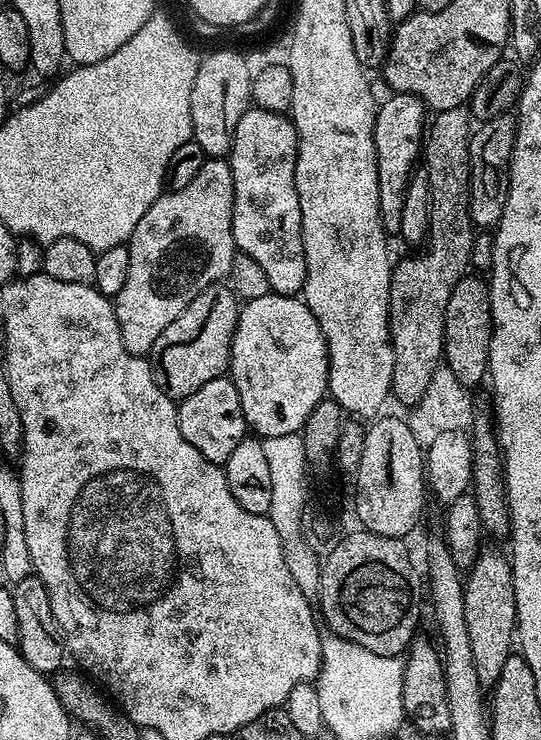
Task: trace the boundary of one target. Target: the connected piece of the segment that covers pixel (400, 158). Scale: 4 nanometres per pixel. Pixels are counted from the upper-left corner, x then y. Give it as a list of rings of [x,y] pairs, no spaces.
[[[392,92],[379,101],[374,122],[374,150],[378,166],[378,210],[385,233],[395,233],[402,226],[402,202],[414,165],[422,152],[426,131],[426,109],[418,97],[409,92]]]

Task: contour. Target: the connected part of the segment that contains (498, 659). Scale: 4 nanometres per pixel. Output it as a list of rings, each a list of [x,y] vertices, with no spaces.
[[[481,547],[471,568],[467,569],[464,586],[464,617],[466,630],[470,633],[470,650],[474,653],[474,670],[478,670],[478,682],[485,690],[491,690],[502,674],[506,658],[513,655],[514,637],[516,636],[516,599],[512,581],[512,562],[496,548]]]

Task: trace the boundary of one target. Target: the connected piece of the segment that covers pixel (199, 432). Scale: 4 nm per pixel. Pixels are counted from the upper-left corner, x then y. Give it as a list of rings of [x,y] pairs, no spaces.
[[[227,375],[206,382],[206,386],[198,386],[194,394],[184,397],[178,404],[178,422],[182,430],[182,438],[198,450],[210,462],[224,465],[234,454],[234,446],[246,439],[249,431],[246,418],[242,414],[242,402],[238,398],[238,390]]]

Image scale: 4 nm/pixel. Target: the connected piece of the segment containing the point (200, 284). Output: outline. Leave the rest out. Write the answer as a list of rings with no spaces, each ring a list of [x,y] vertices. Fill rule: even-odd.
[[[205,159],[202,170],[182,186],[177,192],[165,191],[142,214],[142,222],[134,226],[134,234],[128,239],[127,249],[130,254],[130,271],[122,290],[114,297],[116,318],[120,327],[122,342],[126,350],[135,356],[147,357],[152,351],[158,334],[198,298],[206,286],[223,281],[230,270],[230,262],[237,254],[237,246],[232,233],[232,203],[234,202],[234,178],[227,159]]]

